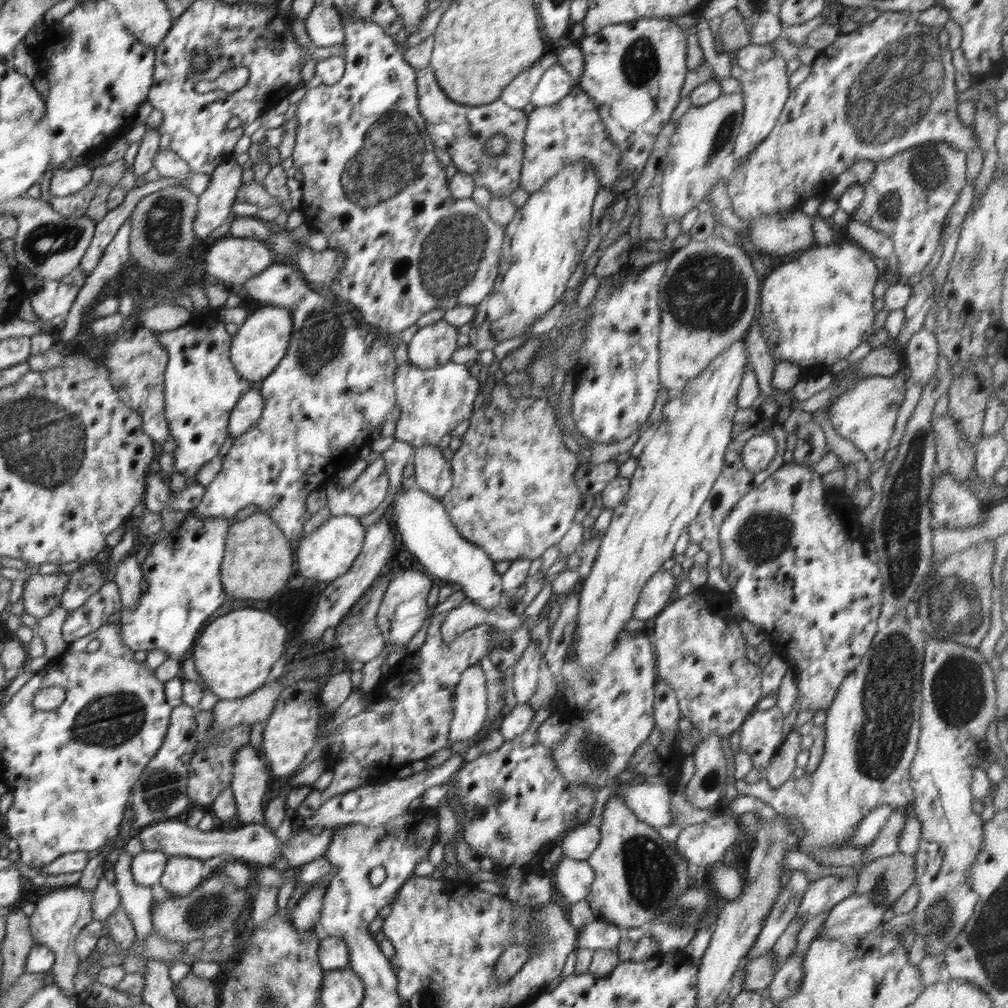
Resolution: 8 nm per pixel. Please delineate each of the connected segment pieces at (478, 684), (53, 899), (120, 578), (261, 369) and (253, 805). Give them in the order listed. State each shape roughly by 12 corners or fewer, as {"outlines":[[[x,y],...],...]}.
{"outlines":[[[480,664],[456,685],[454,742],[475,738],[485,726],[488,695]],[[57,889],[29,917],[48,946],[56,985],[73,995],[80,931],[93,920],[94,890]],[[128,553],[115,567],[112,581],[121,606],[135,608],[142,595],[143,573]],[[265,306],[233,335],[234,370],[264,380],[281,362],[294,321]],[[249,742],[235,752],[230,788],[243,825],[265,824],[272,778]]]}

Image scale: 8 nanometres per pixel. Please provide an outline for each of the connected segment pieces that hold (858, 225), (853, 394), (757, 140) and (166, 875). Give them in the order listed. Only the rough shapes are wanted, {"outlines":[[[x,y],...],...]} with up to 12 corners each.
{"outlines":[[[855,218],[851,241],[881,262],[893,254],[892,239]],[[894,376],[855,380],[827,409],[838,436],[883,458],[904,401]],[[781,57],[742,71],[744,115],[732,159],[742,163],[774,128],[790,97]],[[172,856],[158,886],[188,896],[205,875],[203,861]]]}

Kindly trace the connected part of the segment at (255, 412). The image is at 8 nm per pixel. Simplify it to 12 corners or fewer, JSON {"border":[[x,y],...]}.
{"border":[[246,391],[229,416],[228,437],[258,422],[265,400]]}

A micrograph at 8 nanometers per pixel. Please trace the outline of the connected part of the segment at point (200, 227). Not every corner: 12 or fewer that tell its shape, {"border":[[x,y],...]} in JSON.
{"border":[[232,157],[210,174],[197,202],[195,236],[207,238],[228,220],[243,185]]}

